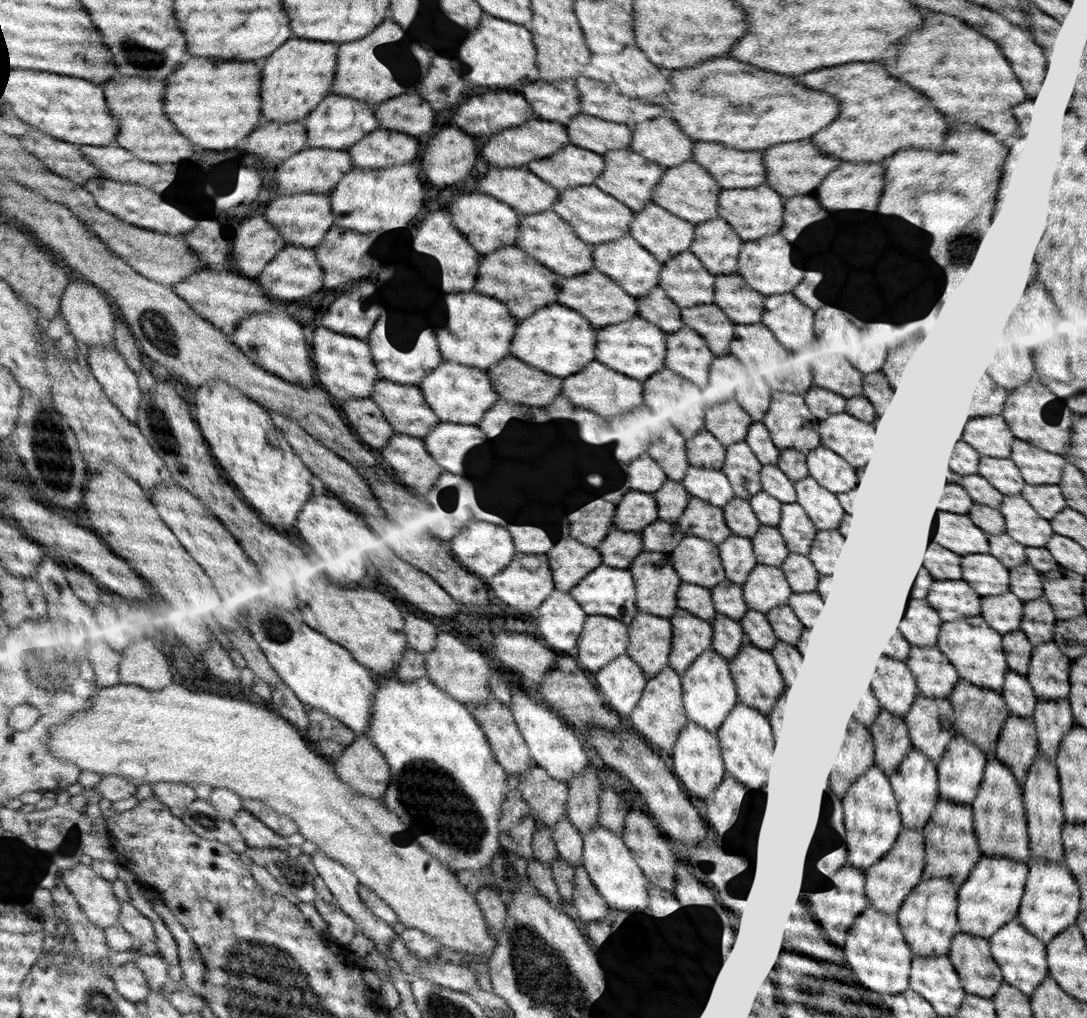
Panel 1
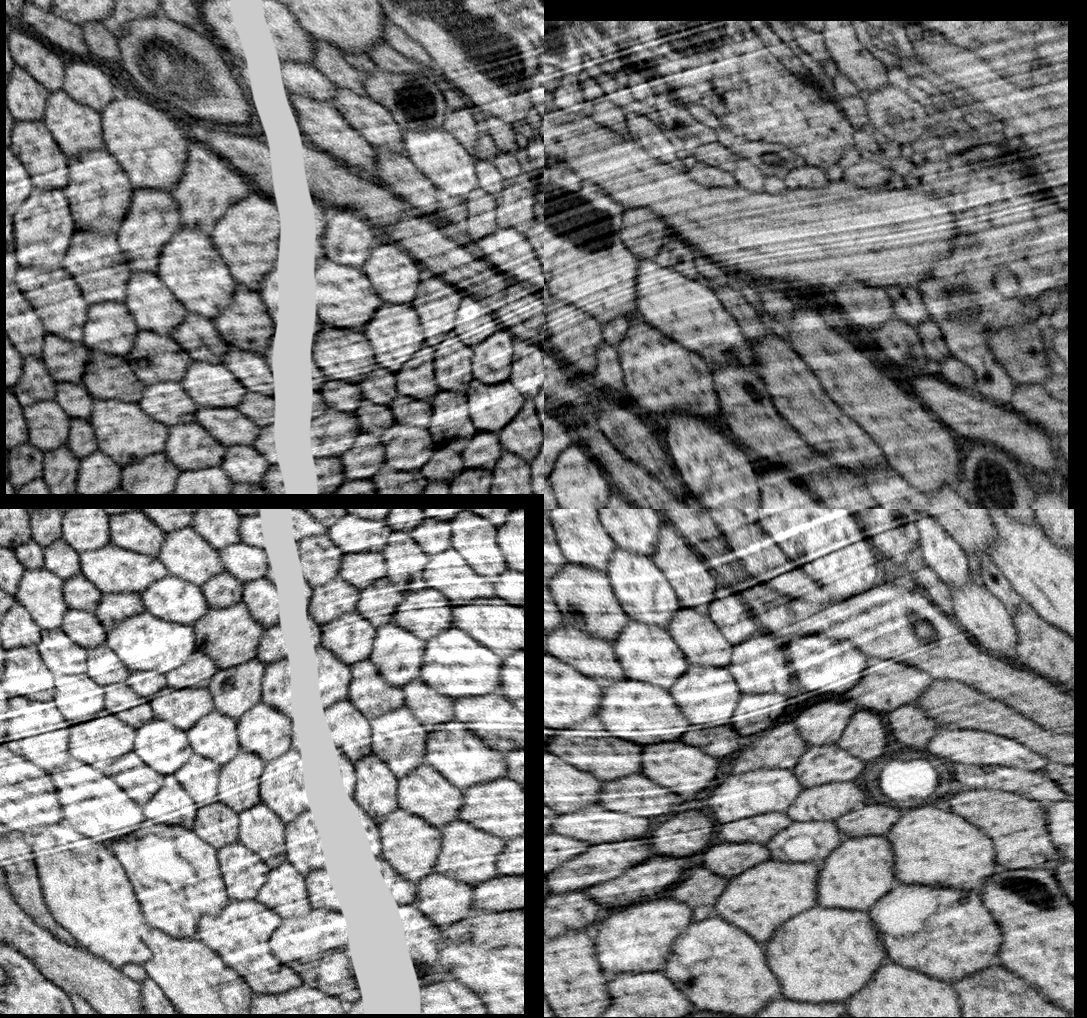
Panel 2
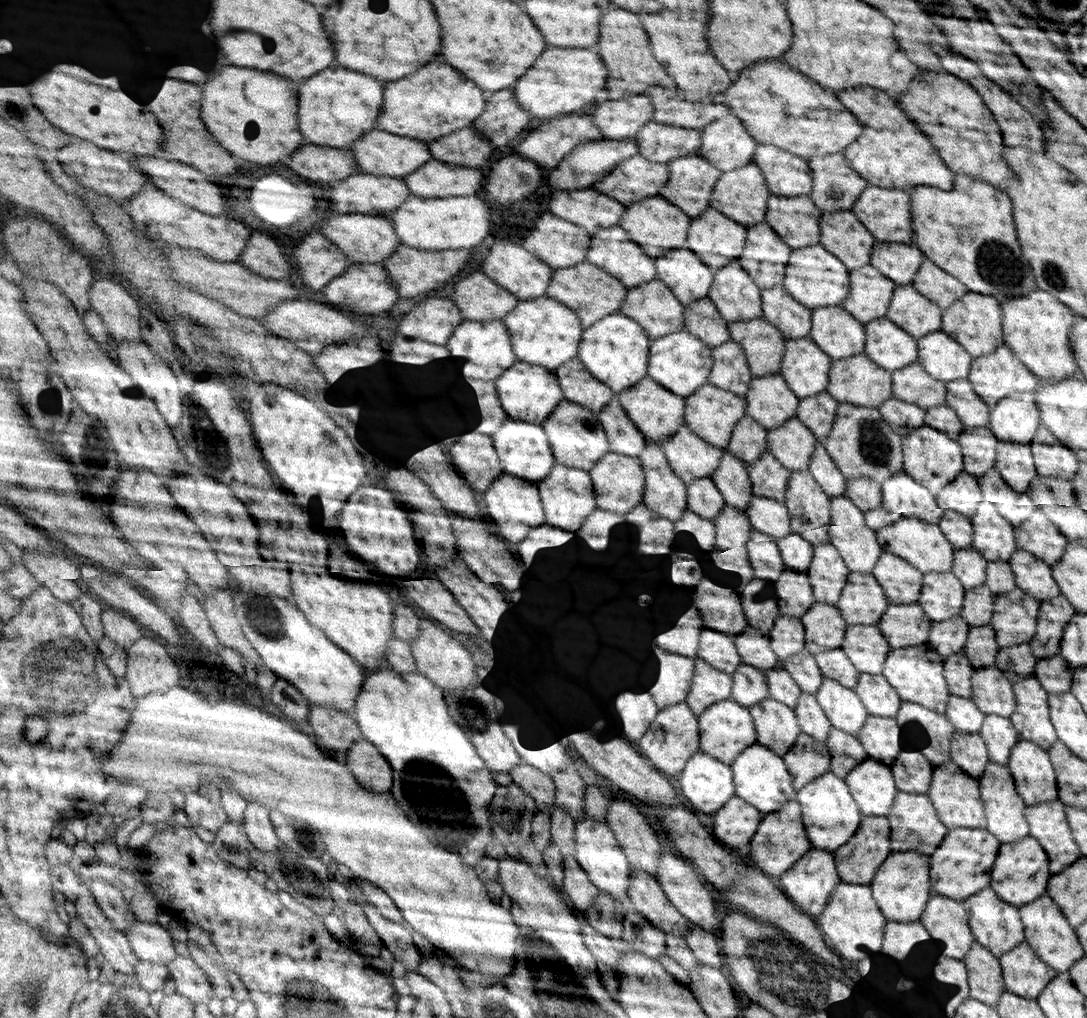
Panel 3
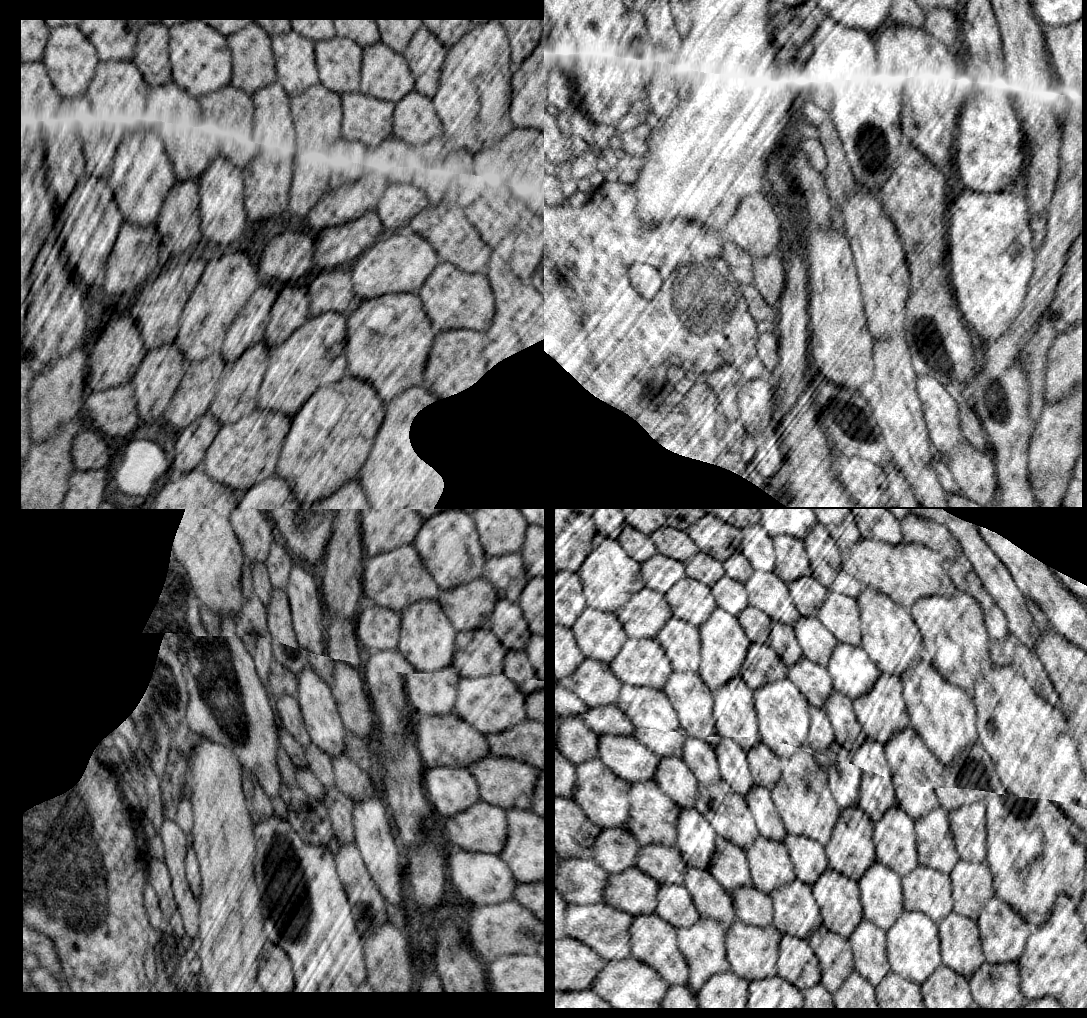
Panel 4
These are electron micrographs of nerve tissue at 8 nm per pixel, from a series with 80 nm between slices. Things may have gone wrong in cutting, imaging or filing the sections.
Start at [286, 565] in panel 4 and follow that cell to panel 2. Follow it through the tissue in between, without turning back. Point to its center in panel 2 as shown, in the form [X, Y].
[303, 79]

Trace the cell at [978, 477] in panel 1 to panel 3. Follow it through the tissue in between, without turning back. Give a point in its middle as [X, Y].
[993, 489]

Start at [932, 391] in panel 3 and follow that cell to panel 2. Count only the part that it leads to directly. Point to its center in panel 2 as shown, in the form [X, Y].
[184, 707]

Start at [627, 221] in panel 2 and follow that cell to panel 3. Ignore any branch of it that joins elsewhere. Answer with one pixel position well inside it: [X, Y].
[369, 766]

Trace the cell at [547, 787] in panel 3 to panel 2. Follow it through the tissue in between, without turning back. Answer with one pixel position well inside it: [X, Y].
[515, 206]

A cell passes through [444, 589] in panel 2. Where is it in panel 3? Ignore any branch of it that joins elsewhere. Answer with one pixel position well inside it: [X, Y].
[691, 460]

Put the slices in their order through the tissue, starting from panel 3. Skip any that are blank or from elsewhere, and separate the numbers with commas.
3, 4, 1, 2

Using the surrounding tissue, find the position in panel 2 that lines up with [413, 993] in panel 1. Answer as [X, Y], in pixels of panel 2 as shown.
[571, 48]

